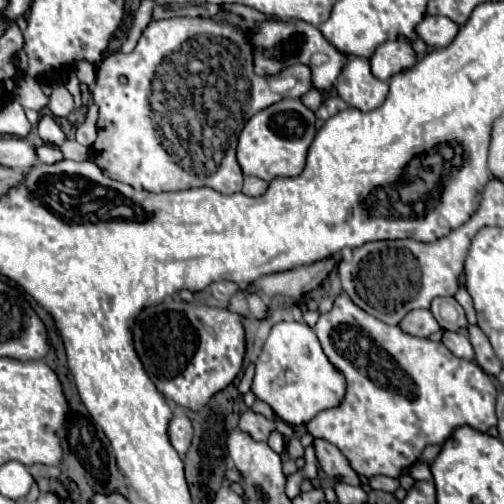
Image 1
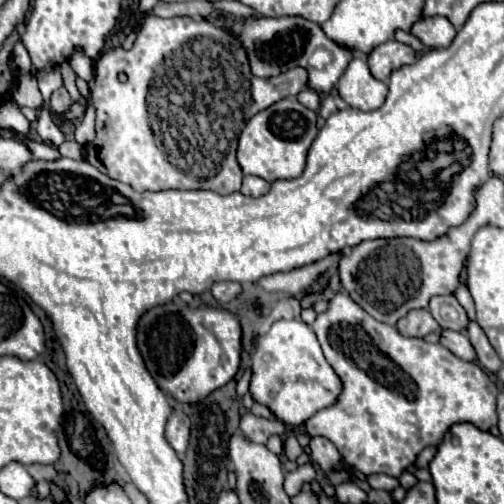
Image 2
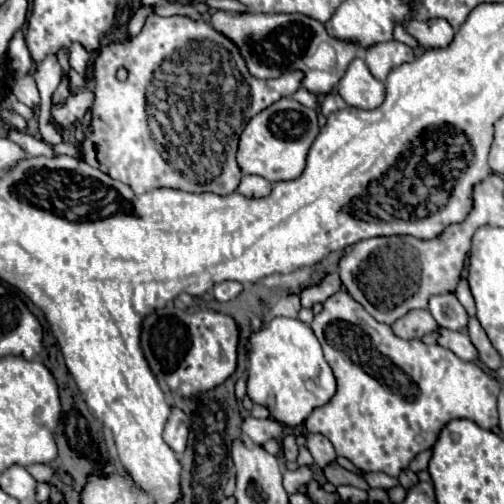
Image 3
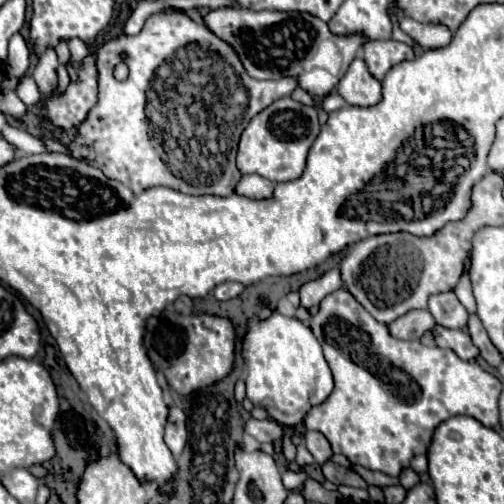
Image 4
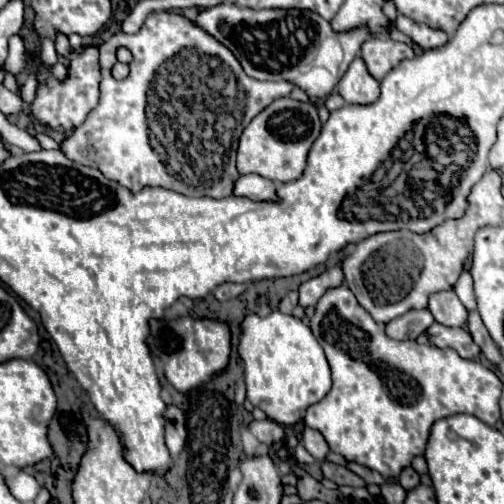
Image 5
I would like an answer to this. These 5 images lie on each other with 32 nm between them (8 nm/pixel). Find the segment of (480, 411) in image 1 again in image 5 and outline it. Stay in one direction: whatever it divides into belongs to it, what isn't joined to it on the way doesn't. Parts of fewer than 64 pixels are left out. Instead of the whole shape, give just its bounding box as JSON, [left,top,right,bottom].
[304,284,500,480]

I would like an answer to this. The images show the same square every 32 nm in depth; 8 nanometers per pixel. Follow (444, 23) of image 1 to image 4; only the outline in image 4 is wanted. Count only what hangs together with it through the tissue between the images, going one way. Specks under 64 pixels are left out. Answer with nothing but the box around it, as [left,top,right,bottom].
[398,16,452,50]

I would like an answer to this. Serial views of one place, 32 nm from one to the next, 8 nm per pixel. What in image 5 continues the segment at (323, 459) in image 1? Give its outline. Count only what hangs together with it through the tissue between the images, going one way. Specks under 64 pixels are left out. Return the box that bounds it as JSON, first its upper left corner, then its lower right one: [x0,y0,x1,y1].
[302,426,330,460]

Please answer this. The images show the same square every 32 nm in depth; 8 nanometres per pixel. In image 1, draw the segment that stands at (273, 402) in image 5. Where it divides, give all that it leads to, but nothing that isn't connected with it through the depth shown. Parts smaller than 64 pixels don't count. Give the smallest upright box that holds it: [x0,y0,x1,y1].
[252,322,346,426]

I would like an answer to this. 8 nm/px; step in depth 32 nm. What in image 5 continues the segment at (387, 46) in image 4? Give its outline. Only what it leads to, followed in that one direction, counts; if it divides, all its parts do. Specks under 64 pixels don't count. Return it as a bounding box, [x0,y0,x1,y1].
[362,38,414,80]

